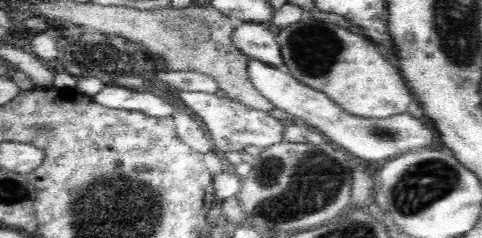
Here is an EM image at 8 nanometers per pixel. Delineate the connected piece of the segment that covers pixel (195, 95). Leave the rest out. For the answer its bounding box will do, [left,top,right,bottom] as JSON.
[179,92,285,152]

